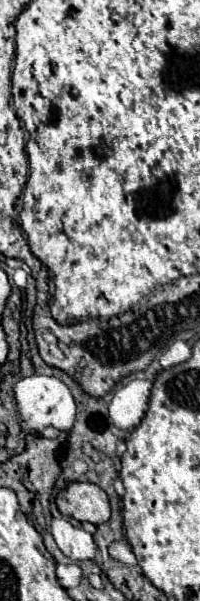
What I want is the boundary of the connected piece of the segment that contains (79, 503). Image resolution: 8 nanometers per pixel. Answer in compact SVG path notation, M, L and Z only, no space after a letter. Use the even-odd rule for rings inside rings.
M69 483L57 495L55 503L63 517L89 521L93 525L105 523L111 515L107 493L95 483Z

